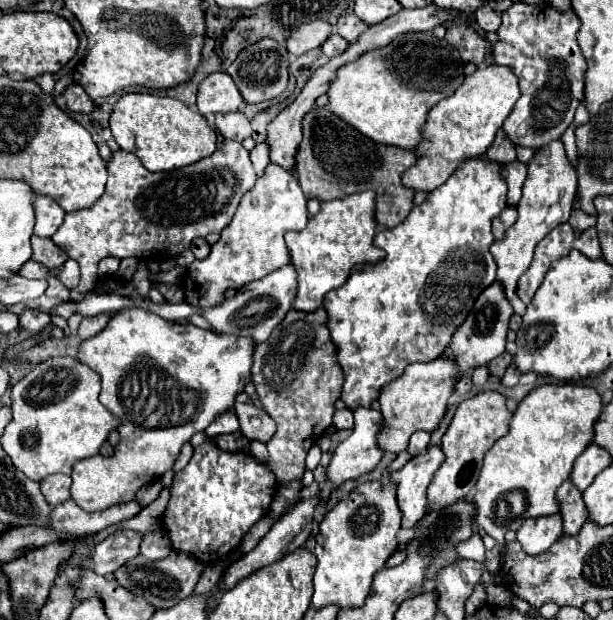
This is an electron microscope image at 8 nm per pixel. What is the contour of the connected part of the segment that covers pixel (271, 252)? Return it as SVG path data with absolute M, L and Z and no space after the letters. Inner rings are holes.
M269 164L265 174L253 186L253 190L243 196L233 220L229 222L227 228L223 228L221 238L211 246L211 254L205 260L193 260L189 264L187 274L183 278L185 302L199 308L199 310L213 308L221 300L225 300L225 290L229 290L229 288L239 290L241 286L245 286L257 278L263 278L263 276L271 274L273 270L279 270L281 266L289 264L291 258L289 258L289 250L285 246L283 234L287 230L303 230L305 226L307 226L307 198L303 196L297 178L289 172L285 172L281 166Z

